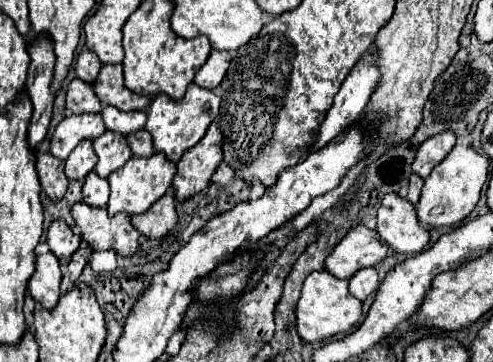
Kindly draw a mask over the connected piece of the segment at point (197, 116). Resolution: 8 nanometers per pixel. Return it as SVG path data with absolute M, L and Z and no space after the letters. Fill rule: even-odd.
M192 83L186 89L186 95L180 101L170 101L168 95L154 97L148 109L148 123L146 123L146 131L152 135L154 151L164 153L172 163L180 161L180 157L206 135L206 129L218 115L218 109L220 109L218 93L202 89L196 83Z

